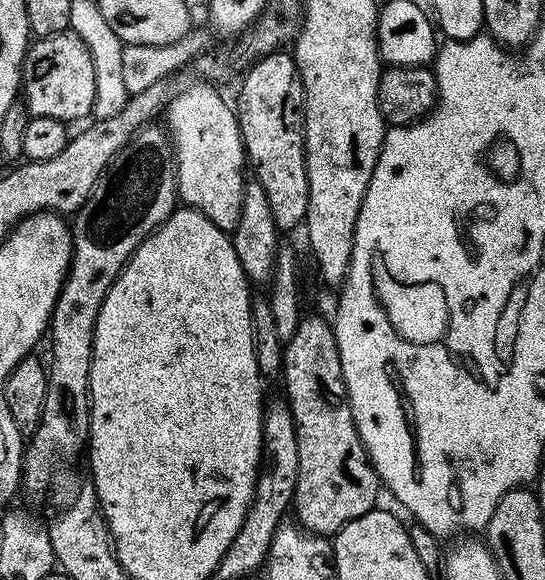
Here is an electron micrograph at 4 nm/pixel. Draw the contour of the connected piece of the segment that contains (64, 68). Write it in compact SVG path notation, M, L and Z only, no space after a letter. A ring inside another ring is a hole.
M64 30L51 41L51 65L43 72L39 93L35 96L34 115L49 116L64 122L90 117L94 110L94 59L86 42L72 30Z

